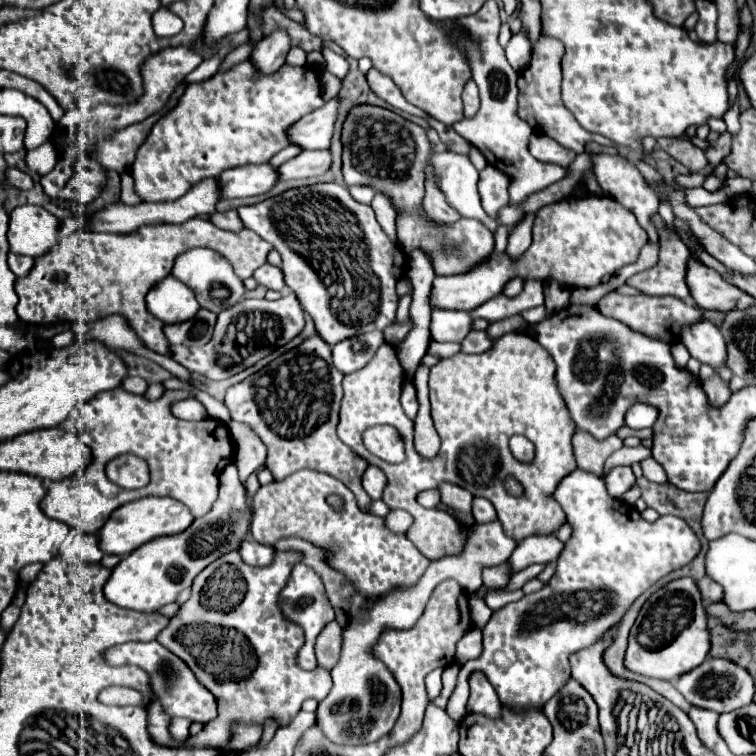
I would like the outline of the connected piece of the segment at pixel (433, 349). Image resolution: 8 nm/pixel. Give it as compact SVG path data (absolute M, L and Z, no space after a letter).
M432 342L432 344L428 346L428 354L436 356L436 358L450 358L450 356L454 356L456 352L460 352L460 344L454 344L454 342L448 342L448 344Z

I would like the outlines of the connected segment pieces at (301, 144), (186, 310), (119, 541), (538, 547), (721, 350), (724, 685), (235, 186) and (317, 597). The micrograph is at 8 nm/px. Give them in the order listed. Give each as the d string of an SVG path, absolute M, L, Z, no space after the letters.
M332 98L322 108L300 118L288 128L288 142L302 150L326 150L330 146L332 128L336 120L336 100Z
M168 275L148 292L146 308L160 322L176 324L196 316L200 304L186 284Z
M142 498L136 502L128 502L120 506L112 516L106 520L104 528L98 532L100 536L100 550L104 554L116 554L116 556L128 556L132 550L142 546L144 542L158 538L158 536L168 536L168 534L178 534L186 530L192 524L194 516L190 510L180 504L174 498Z
M532 536L528 540L518 542L516 550L508 558L510 574L516 574L530 564L546 564L560 556L564 544L556 536Z
M702 320L692 328L684 328L680 342L688 348L692 358L696 358L698 362L708 364L716 370L726 366L726 360L728 360L726 340L722 338L722 334L712 322Z
M710 656L704 664L700 664L700 668L694 668L692 672L686 672L684 676L680 676L676 680L674 688L686 698L686 702L690 706L696 706L696 708L702 708L702 710L712 710L712 712L718 712L718 714L732 712L736 708L750 704L752 694L754 694L754 682L744 668L736 666L734 662L710 658Z
M248 164L244 168L230 168L228 172L224 172L224 186L218 178L222 194L226 188L226 200L264 194L276 182L278 182L278 172L270 164L256 164L256 166Z
M296 564L296 568L292 568L292 576L288 578L288 584L282 588L280 596L278 596L278 606L282 610L282 616L286 616L286 620L298 624L302 630L304 630L304 636L306 636L306 642L304 646L300 648L298 652L298 666L304 668L304 670L314 670L316 668L316 656L314 656L314 642L318 638L318 634L322 632L322 628L334 620L334 610L326 598L326 592L324 592L324 586L320 582L320 576L304 566L304 564Z

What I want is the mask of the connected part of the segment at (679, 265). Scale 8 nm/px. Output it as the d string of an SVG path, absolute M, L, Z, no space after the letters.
M660 214L652 216L660 236L660 256L658 264L632 276L626 284L638 288L646 296L676 296L686 300L690 296L686 284L686 270L690 252L674 230L670 230Z

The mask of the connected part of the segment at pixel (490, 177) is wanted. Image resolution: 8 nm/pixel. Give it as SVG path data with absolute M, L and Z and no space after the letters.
M488 166L480 172L478 190L480 190L480 198L482 198L482 208L494 220L498 220L500 208L504 208L508 204L508 184L510 184L510 180L502 172L498 172L498 168Z

